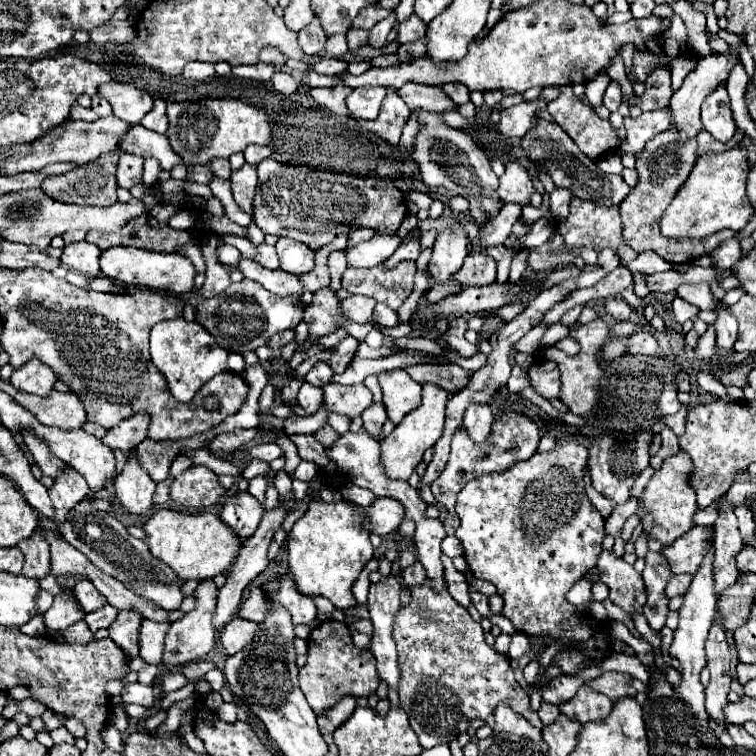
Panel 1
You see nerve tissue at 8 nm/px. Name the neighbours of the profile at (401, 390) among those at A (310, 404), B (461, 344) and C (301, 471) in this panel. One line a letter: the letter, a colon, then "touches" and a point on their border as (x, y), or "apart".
A: apart
B: apart
C: apart

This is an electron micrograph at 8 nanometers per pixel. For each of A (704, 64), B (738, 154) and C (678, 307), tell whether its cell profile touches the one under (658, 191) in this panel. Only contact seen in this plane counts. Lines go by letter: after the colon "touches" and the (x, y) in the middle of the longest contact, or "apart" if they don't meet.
A: touches (680, 136)
B: touches (669, 205)
C: apart

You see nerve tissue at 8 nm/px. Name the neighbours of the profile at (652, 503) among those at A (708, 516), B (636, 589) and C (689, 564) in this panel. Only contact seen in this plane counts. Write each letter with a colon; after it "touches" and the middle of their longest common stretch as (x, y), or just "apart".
A: touches (693, 517)
B: apart
C: touches (678, 536)

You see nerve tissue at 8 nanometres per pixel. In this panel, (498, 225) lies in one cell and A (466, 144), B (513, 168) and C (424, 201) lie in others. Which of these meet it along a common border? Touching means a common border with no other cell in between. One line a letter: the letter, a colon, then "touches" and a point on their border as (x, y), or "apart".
A: touches (491, 219)
B: touches (513, 202)
C: apart

